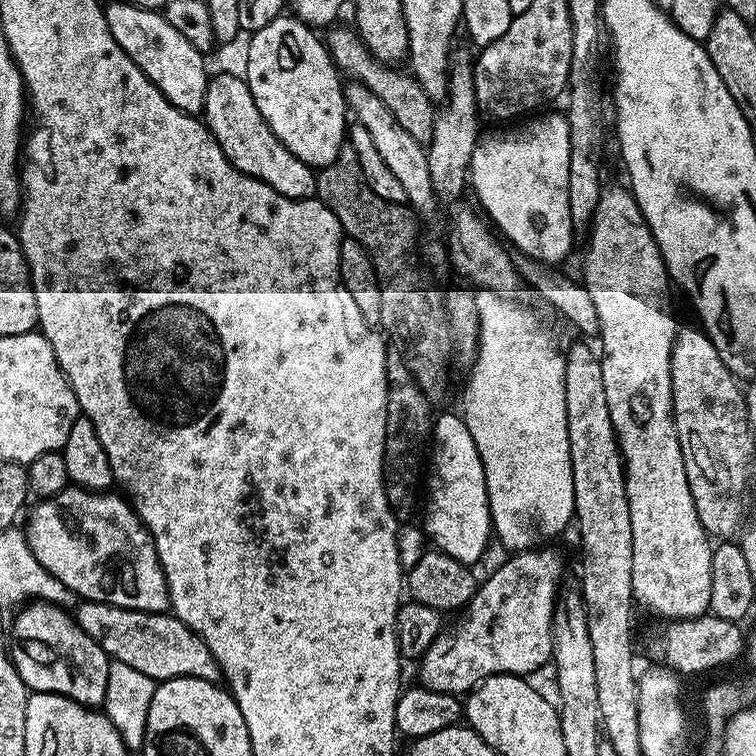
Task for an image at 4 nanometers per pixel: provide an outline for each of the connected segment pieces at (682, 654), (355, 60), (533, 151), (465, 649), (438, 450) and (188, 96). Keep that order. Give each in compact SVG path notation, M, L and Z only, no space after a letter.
M705 614L692 620L670 620L659 626L661 628L648 640L648 652L680 674L712 672L715 668L724 668L734 663L744 652L744 632L734 620Z
M332 26L327 29L327 32L329 32L328 36L326 35L326 47L337 69L344 74L349 72L352 75L349 77L355 83L365 84L370 91L378 94L378 98L382 98L382 102L386 102L386 110L390 110L390 114L394 114L394 118L398 118L402 130L406 130L410 134L410 138L414 138L414 142L425 146L430 143L438 108L426 94L426 90L422 90L422 86L417 82L416 77L407 71L404 71L405 73L399 72L401 70L399 67L372 59L370 50L362 42L362 38L355 27L336 27Z
M552 110L541 111L531 118L525 119L523 122L513 123L511 126L497 127L500 128L497 132L485 131L474 146L474 154L472 155L472 163L470 165L470 188L476 191L476 196L480 199L481 206L484 207L485 213L483 212L483 215L487 217L489 221L492 219L493 222L500 227L501 233L499 232L499 235L503 237L515 251L524 252L531 260L539 260L541 264L556 266L559 265L559 260L567 258L568 251L572 248L572 232L574 233L574 225L570 218L570 194L568 193L568 187L570 186L570 126L568 125L568 117L563 111L548 111Z
M536 546L531 550L525 550L512 555L509 555L508 560L505 564L490 578L477 587L476 592L473 594L470 601L468 601L466 607L463 609L462 614L464 617L457 622L453 628L445 627L441 631L440 635L434 638L434 642L426 650L424 656L418 660L420 665L420 680L419 683L425 688L430 690L438 690L439 692L450 692L453 694L467 694L476 687L477 684L481 684L486 678L491 676L523 676L527 677L528 672L536 672L545 663L546 665L551 661L552 658L552 619L556 613L556 601L558 599L558 593L561 591L560 588L560 560L551 552L548 548L540 548L544 546Z
M439 413L433 419L430 446L430 468L426 470L428 494L422 526L439 551L471 566L481 558L492 538L485 468L478 456L474 438L459 413Z
M124 2L107 5L104 17L110 26L110 34L114 34L114 42L118 42L122 50L126 50L126 54L139 66L142 74L146 74L146 78L150 78L150 82L154 82L154 86L158 86L164 97L178 106L178 110L199 117L204 111L210 79L210 72L204 69L205 53L190 46L190 42L186 42L186 38L182 38L182 34L178 34L178 30L174 30L174 26L170 26L170 22L166 22L159 11Z

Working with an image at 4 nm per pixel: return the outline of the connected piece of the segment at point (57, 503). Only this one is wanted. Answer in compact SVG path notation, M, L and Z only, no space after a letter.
M67 486L56 496L41 499L37 503L37 508L33 510L28 524L26 523L26 535L30 550L34 550L34 556L38 558L38 562L42 562L42 566L46 566L46 570L50 570L50 574L54 574L54 578L58 578L58 582L62 582L62 586L66 586L71 592L75 592L81 601L93 600L94 602L108 603L110 606L124 607L130 611L167 613L170 608L168 587L164 584L164 571L160 565L152 535L148 533L148 527L140 521L140 516L131 503L123 495L111 496L112 494L108 490L89 490L87 488Z

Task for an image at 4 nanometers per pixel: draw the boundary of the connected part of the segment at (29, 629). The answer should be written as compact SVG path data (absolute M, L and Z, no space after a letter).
M28 602L20 610L12 620L16 645L11 645L10 655L24 685L32 692L52 692L87 708L99 709L106 698L110 663L102 646L82 630L71 611L59 604Z

